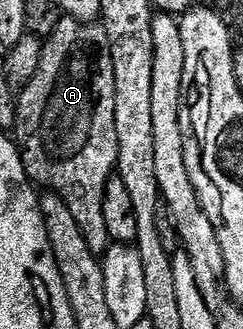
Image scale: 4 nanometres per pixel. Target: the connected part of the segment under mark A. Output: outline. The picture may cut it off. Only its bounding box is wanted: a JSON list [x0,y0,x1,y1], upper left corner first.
[16,16,118,254]

